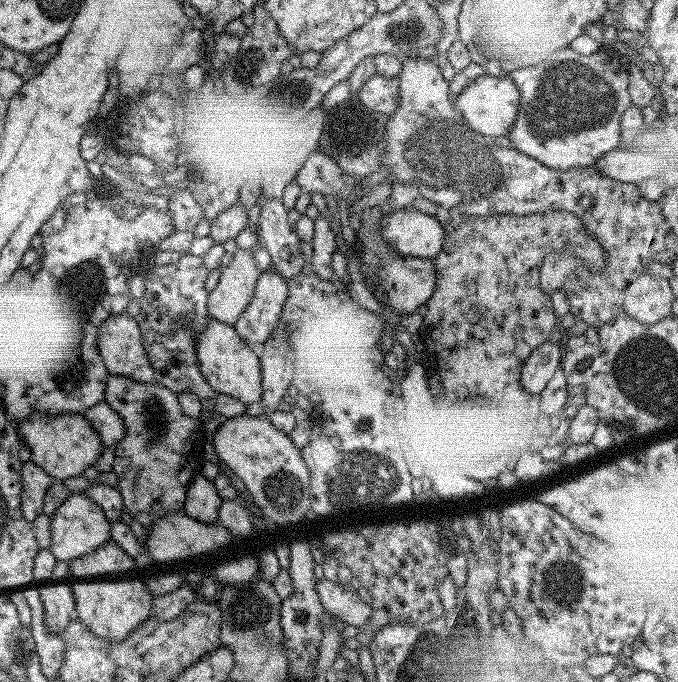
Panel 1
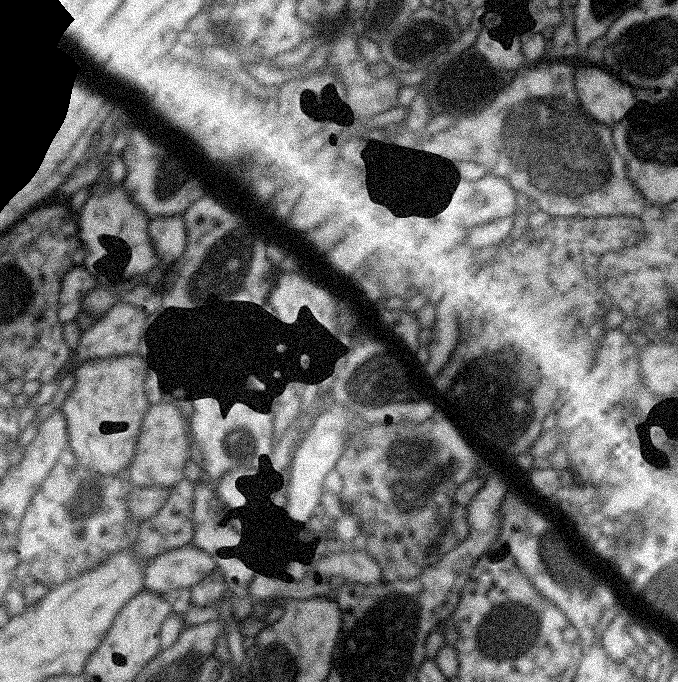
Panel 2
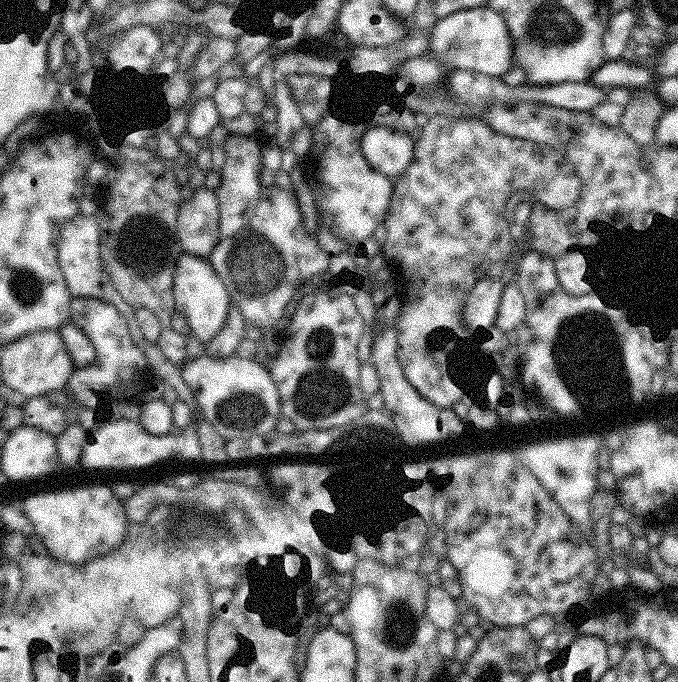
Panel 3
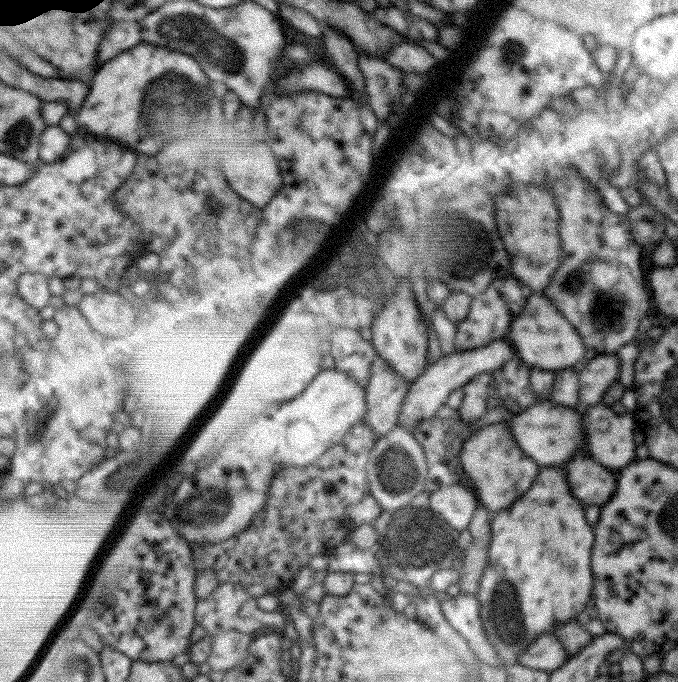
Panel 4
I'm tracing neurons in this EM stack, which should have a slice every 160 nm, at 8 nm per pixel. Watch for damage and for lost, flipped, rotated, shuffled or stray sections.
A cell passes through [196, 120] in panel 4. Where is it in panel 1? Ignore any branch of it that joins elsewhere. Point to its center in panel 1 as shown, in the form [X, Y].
[489, 106]

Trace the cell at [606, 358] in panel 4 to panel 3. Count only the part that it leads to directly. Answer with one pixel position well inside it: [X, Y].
[41, 413]

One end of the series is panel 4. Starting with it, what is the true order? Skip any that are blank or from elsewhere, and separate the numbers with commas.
4, 3, 1, 2

